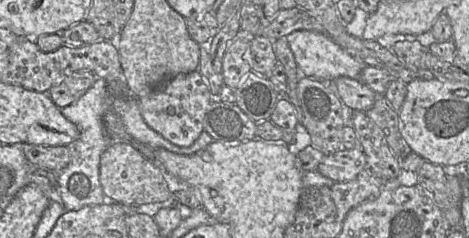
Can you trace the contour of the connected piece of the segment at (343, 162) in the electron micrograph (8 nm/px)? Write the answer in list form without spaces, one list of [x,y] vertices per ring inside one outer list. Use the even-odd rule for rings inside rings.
[[[360,149],[339,150],[325,154],[317,171],[335,181],[351,181],[367,167],[364,152]]]

